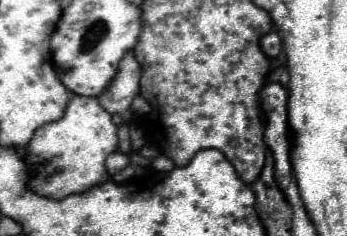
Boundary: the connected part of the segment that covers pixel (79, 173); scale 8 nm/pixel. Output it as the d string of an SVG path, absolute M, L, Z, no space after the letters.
M74 95L58 121L42 125L26 149L26 161L34 167L36 175L30 187L52 199L62 199L72 193L84 193L94 185L110 179L104 161L118 149L118 127L112 123L110 113L98 103L96 97Z

